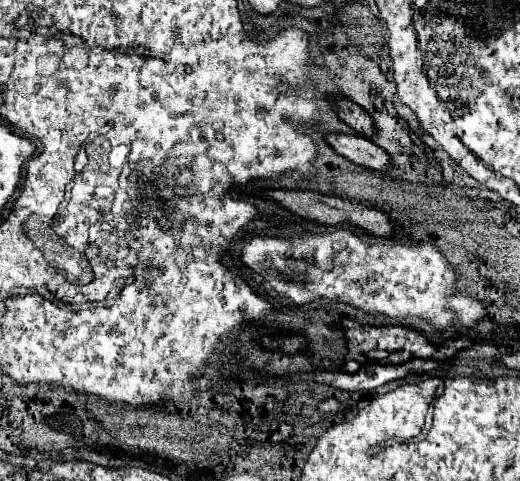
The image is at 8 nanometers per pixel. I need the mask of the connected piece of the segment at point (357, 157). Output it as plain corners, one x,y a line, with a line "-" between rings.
328,134
326,142
342,156
346,156
350,162
360,164
364,168
386,172
390,170
392,162
384,148
376,146
372,140
366,140
362,136
346,136
346,134

